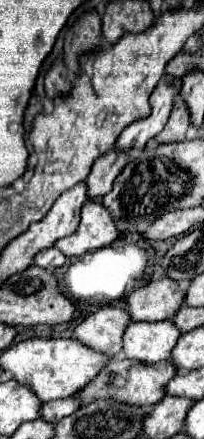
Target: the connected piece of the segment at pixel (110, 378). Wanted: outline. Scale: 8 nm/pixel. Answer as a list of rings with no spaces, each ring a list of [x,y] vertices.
[[[109,359],[109,363],[81,389],[77,391],[73,397],[79,401],[81,407],[93,403],[93,401],[101,401],[101,399],[111,399],[111,401],[119,401],[119,403],[127,403],[127,405],[139,405],[139,407],[151,407],[157,401],[161,401],[165,397],[163,393],[163,385],[167,385],[167,381],[175,375],[175,367],[169,367],[169,361],[161,361],[155,365],[147,365],[141,361],[131,361],[131,359]]]

